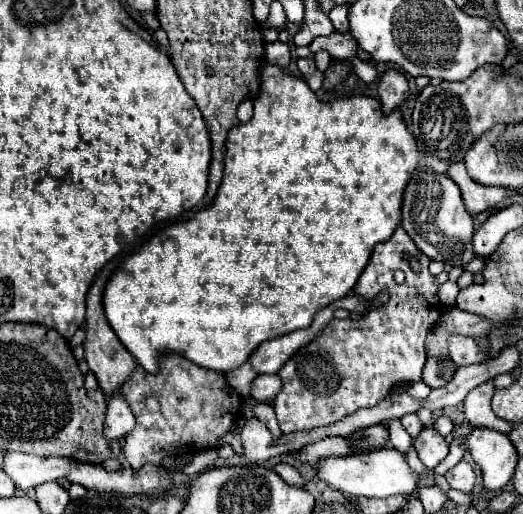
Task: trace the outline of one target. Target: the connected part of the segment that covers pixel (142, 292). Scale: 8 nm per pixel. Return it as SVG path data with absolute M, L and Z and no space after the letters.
M264 63L260 77L262 77L262 89L254 101L254 117L248 123L240 123L236 129L228 133L226 153L224 153L224 177L222 177L222 185L216 193L214 203L208 209L198 211L190 221L174 223L158 231L142 247L138 247L136 253L130 253L120 263L120 267L110 275L106 283L104 311L108 317L108 323L112 325L122 345L136 357L136 361L146 371L158 371L156 359L164 351L180 353L182 357L196 363L198 367L220 371L220 373L240 367L242 363L248 361L248 355L260 343L310 327L314 315L320 309L352 293L360 277L360 271L364 271L364 267L368 265L368 259L376 243L382 243L384 239L392 237L392 231L400 227L404 189L408 181L412 179L418 167L418 157L420 157L416 139L408 131L400 109L392 111L390 115L384 115L380 111L378 99L366 97L366 95L350 95L350 97L336 99L336 103L322 103L310 91L304 79L298 79L297 76L290 75L284 69L270 65L270 63Z

